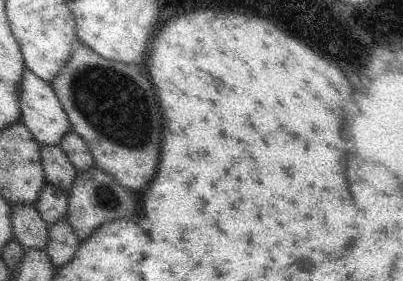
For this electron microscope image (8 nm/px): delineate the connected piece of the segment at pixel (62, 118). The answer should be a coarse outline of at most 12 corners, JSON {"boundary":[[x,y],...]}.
{"boundary":[[26,67],[21,122],[41,145],[72,128],[51,84]]}

